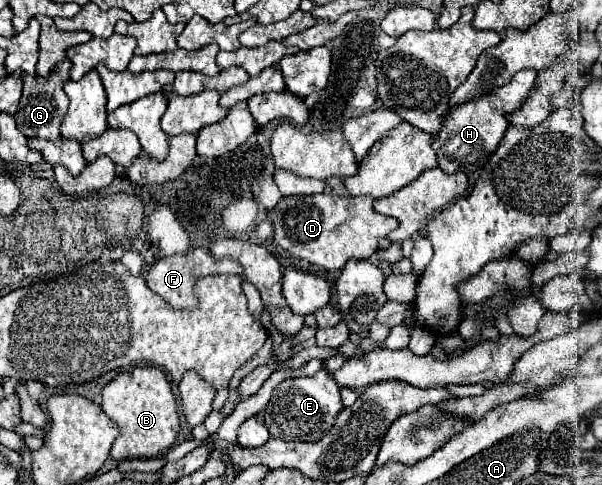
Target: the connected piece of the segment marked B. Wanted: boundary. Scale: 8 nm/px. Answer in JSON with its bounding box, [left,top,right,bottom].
[101,367,179,459]

